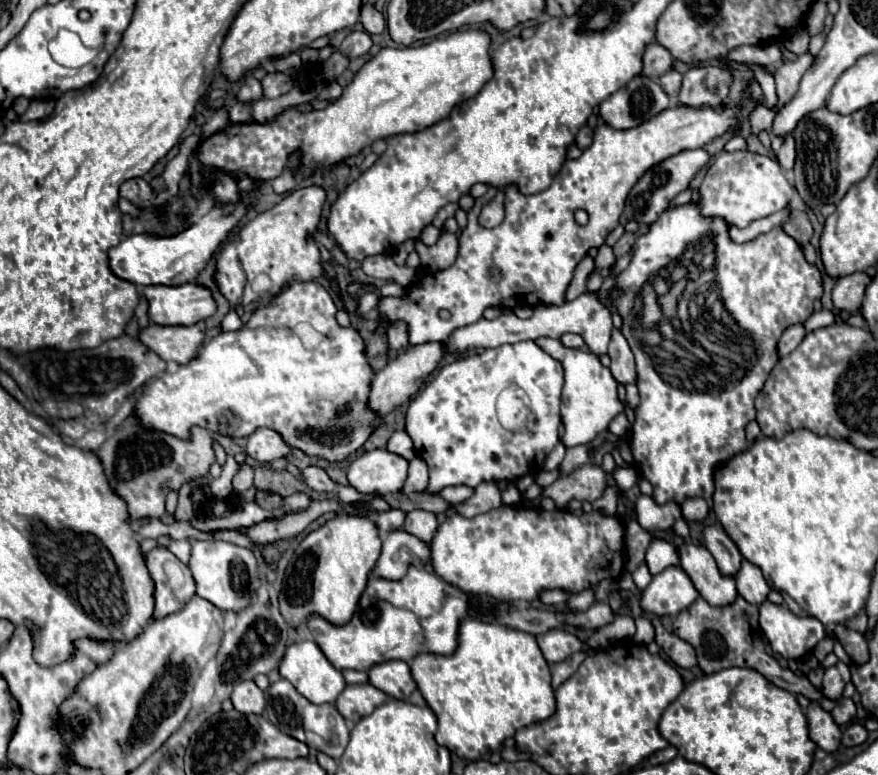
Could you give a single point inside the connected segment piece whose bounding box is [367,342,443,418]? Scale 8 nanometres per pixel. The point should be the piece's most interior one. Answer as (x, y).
(395, 384)

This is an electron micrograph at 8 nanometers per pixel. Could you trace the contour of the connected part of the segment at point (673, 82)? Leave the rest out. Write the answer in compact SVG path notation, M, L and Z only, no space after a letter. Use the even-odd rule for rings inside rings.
M671 70L671 72L667 72L667 74L663 74L663 76L659 78L659 84L663 86L663 90L665 90L665 94L669 96L669 100L675 104L677 94L679 94L679 90L681 90L681 74L679 74L677 70Z

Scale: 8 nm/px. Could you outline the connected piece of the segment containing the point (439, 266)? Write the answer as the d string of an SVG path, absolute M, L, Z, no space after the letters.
M441 230L441 236L437 240L437 244L425 248L419 244L419 240L415 242L417 252L421 256L421 264L431 268L431 270L443 270L447 266L451 266L459 254L459 240L453 232L449 230Z

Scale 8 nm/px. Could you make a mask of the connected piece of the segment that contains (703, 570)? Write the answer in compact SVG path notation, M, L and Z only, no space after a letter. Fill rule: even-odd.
M681 544L677 546L677 552L681 558L681 568L691 578L699 594L711 602L711 606L725 606L735 600L735 580L721 576L711 552L705 546Z

